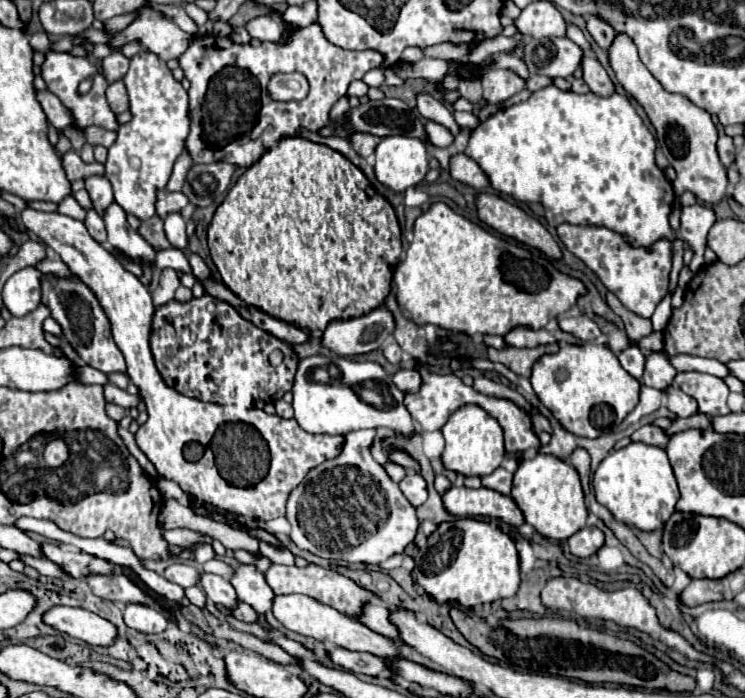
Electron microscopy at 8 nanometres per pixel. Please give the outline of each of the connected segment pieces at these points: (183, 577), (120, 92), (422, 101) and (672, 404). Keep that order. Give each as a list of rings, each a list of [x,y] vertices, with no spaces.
[[[171,563],[165,571],[163,571],[163,577],[171,583],[177,583],[181,587],[191,587],[191,585],[197,585],[197,575],[199,571],[191,565],[185,565],[185,563]]]
[[[123,81],[111,83],[111,85],[107,87],[105,97],[107,97],[107,103],[109,103],[109,107],[111,107],[111,111],[113,111],[115,115],[125,113],[125,111],[129,109],[129,99],[127,99],[127,95],[125,95],[125,85],[123,85]]]
[[[419,93],[417,95],[417,109],[425,119],[435,121],[435,123],[443,125],[445,129],[449,129],[451,135],[457,135],[461,131],[461,127],[453,119],[453,113],[441,101],[437,101],[435,97],[431,97],[427,93]]]
[[[677,385],[669,387],[669,391],[667,391],[667,409],[671,413],[675,413],[677,417],[691,417],[699,411],[697,401],[693,397],[685,395]]]

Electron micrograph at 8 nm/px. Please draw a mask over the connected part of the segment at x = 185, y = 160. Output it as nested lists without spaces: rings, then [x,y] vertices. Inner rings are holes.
[[[185,153],[177,159],[177,163],[175,163],[175,167],[173,167],[173,173],[171,173],[171,179],[169,179],[167,187],[165,187],[169,193],[181,191],[183,181],[185,181],[185,175],[187,175],[187,171],[189,171],[191,165],[193,165],[193,161],[191,161],[189,155],[185,155]]]

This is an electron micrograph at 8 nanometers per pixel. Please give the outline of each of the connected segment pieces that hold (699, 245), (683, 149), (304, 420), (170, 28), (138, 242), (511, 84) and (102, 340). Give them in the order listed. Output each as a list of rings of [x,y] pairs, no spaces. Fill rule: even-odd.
[[[691,205],[681,209],[679,239],[689,243],[689,247],[693,249],[693,261],[689,265],[691,273],[697,273],[703,267],[705,235],[709,233],[709,227],[713,223],[715,223],[715,213],[705,205]]]
[[[621,33],[617,35],[613,47],[609,47],[609,61],[623,89],[637,99],[637,103],[645,109],[649,121],[653,123],[657,131],[657,143],[663,149],[669,165],[677,173],[677,179],[673,181],[675,193],[681,195],[683,191],[691,191],[707,205],[721,203],[723,197],[727,197],[729,181],[727,181],[727,169],[717,159],[717,149],[715,149],[717,129],[711,121],[711,115],[705,109],[695,107],[683,95],[667,93],[661,87],[661,83],[657,83],[657,79],[649,75],[649,69],[641,63],[637,55],[635,43],[627,35]]]
[[[315,355],[299,359],[291,393],[295,421],[309,433],[347,435],[349,431],[365,427],[389,427],[389,431],[397,435],[411,437],[417,431],[409,411],[403,405],[403,393],[391,383],[391,377],[385,373],[385,369],[373,361],[355,361],[339,355]],[[365,381],[377,383],[377,393],[381,393],[385,399],[383,407],[375,407],[359,397],[357,385],[363,385]]]
[[[143,7],[139,19],[133,21],[123,33],[113,37],[107,45],[119,53],[125,43],[137,41],[141,47],[149,49],[159,59],[169,61],[169,59],[179,59],[187,51],[191,39],[193,37],[189,33],[181,31],[161,11]]]
[[[111,203],[105,213],[103,213],[103,221],[107,225],[107,233],[109,233],[109,243],[113,247],[117,247],[121,253],[129,255],[129,257],[141,257],[141,259],[155,259],[155,251],[153,247],[137,233],[129,227],[127,223],[127,215],[125,211],[117,205]]]
[[[493,69],[483,75],[483,99],[485,107],[479,109],[479,121],[485,121],[489,115],[499,111],[499,105],[525,89],[525,79],[509,69]]]
[[[51,273],[41,275],[41,303],[49,307],[51,317],[63,329],[65,341],[75,349],[75,353],[83,359],[85,365],[91,365],[103,373],[125,373],[125,359],[111,337],[111,323],[103,307],[99,305],[95,293],[79,277],[57,277]]]

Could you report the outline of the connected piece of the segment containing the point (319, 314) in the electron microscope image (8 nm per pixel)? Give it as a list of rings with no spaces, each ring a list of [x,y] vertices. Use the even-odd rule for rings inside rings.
[[[285,137],[281,139],[277,145],[269,147],[259,161],[255,161],[239,179],[237,183],[229,189],[227,197],[223,199],[223,203],[217,207],[209,229],[207,229],[207,243],[209,243],[209,255],[221,275],[221,281],[247,305],[261,309],[263,313],[281,319],[285,323],[291,323],[295,327],[301,327],[305,331],[323,331],[329,321],[335,319],[353,319],[353,317],[361,317],[377,307],[383,305],[385,297],[391,293],[391,279],[393,279],[393,271],[399,263],[401,257],[401,229],[399,229],[399,221],[395,215],[395,209],[389,205],[389,201],[385,197],[381,197],[367,181],[367,177],[363,175],[363,171],[359,167],[355,167],[349,159],[345,159],[339,151],[323,145],[323,143],[313,143],[301,137]]]

